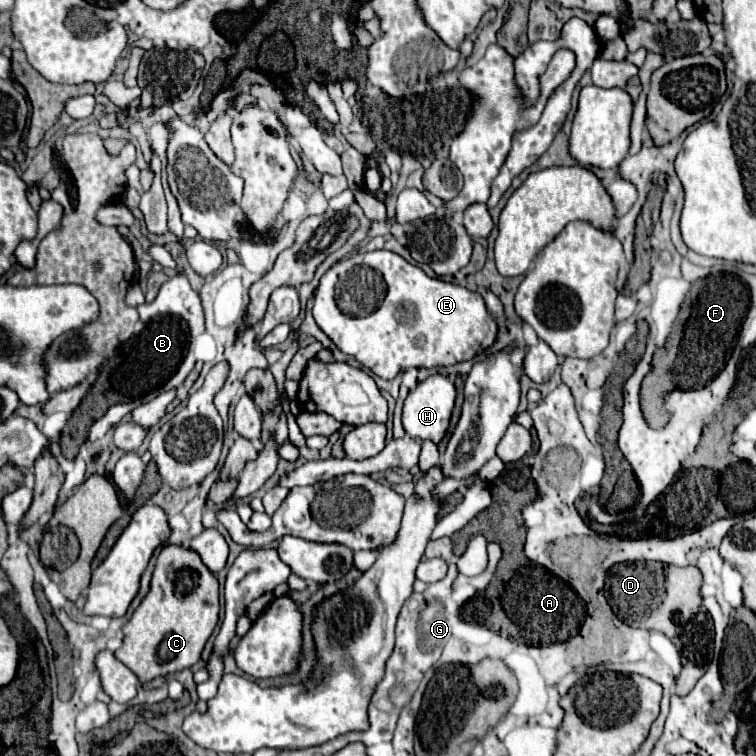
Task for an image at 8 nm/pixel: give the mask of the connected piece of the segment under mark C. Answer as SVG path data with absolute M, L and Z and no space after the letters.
M166 545L156 561L150 593L122 627L124 641L114 657L122 661L140 683L192 667L218 623L218 579L200 563L194 551Z

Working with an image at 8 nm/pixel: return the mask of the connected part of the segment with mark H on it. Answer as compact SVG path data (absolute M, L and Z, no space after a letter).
M430 375L428 379L420 381L418 387L414 391L410 391L410 395L404 401L404 413L402 413L404 431L414 439L422 439L422 441L428 439L428 441L440 443L442 437L446 435L446 429L448 429L448 423L450 423L454 399L456 399L454 383L448 377Z

